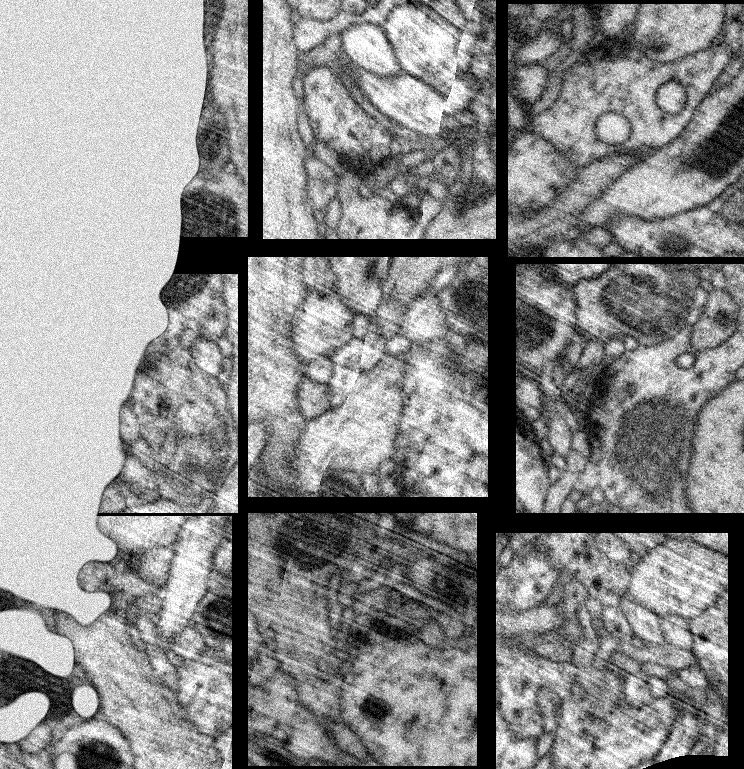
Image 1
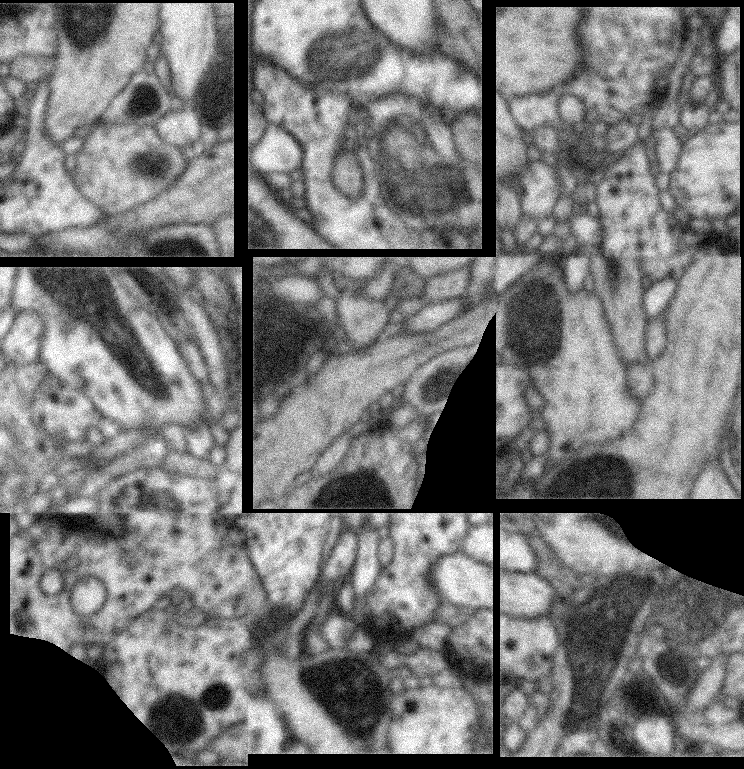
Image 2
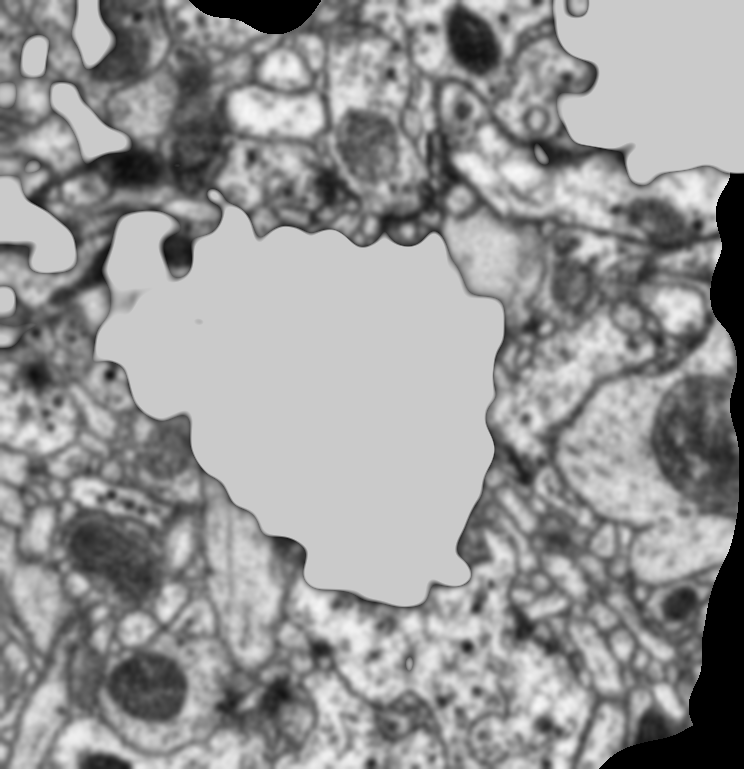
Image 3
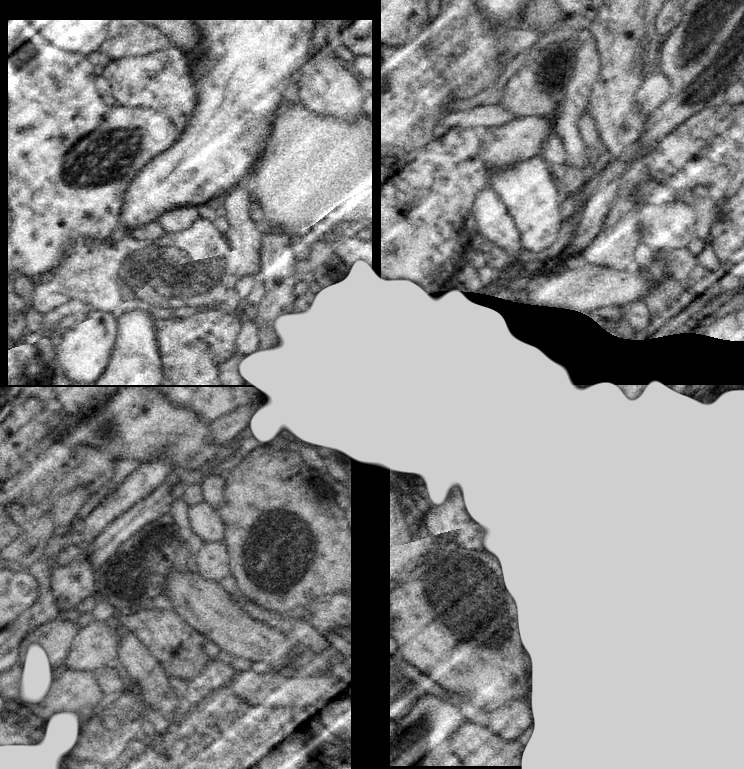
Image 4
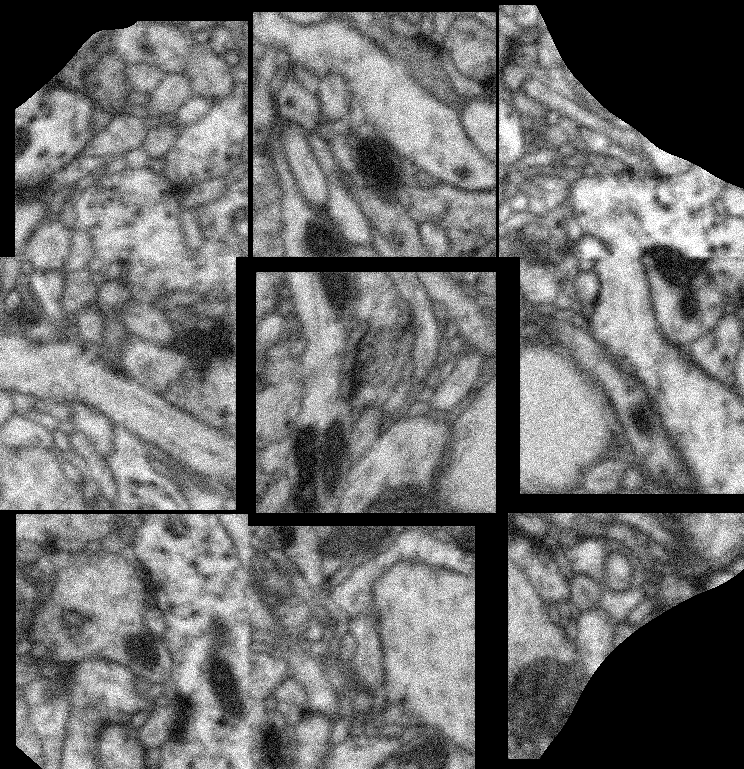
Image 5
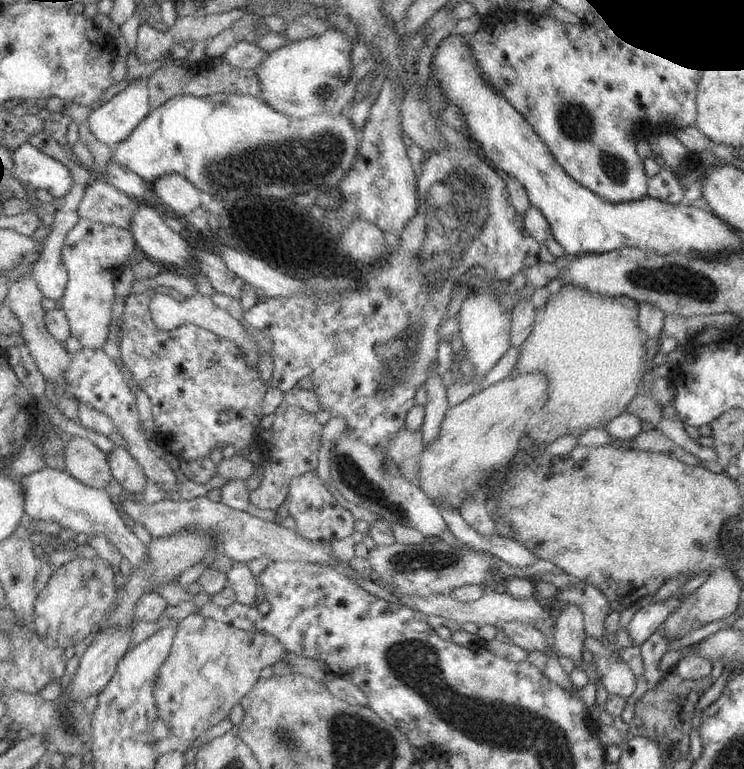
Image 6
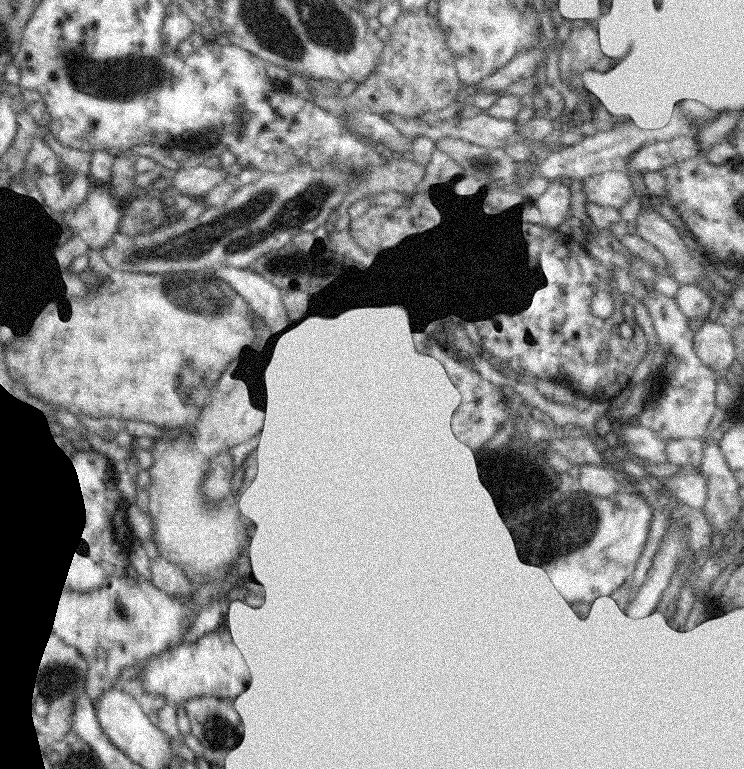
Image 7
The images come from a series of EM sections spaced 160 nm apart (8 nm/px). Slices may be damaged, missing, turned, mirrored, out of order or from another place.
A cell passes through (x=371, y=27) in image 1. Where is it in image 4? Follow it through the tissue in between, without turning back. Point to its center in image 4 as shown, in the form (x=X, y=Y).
(x=84, y=351)

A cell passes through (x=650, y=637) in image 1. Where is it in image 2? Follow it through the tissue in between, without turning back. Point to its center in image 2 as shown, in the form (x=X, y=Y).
(x=537, y=194)

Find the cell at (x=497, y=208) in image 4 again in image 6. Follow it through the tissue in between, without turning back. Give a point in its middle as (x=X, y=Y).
(x=112, y=123)

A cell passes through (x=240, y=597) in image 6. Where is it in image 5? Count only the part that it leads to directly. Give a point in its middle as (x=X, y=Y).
(x=90, y=422)

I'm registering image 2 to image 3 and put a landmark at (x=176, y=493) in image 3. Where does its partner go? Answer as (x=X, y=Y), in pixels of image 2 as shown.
(x=728, y=488)

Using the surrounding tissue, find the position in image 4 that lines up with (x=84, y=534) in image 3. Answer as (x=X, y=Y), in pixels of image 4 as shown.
(x=117, y=591)

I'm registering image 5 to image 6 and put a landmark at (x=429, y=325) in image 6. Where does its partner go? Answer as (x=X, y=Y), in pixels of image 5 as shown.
(x=444, y=326)

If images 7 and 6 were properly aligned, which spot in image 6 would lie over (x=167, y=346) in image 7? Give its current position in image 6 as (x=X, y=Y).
(x=549, y=482)

